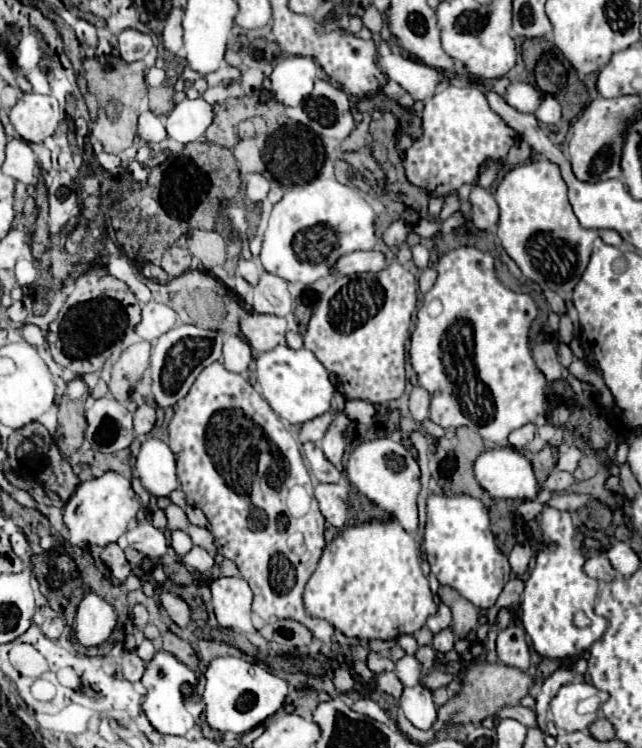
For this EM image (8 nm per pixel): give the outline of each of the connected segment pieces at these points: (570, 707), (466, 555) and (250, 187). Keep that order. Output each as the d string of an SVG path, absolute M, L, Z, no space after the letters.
M587 682L565 684L557 692L557 696L551 700L551 712L553 712L555 726L565 732L585 730L595 720L595 714L579 714L577 706L581 700L589 696L599 696L599 690Z
M465 494L431 496L427 500L427 522L423 534L423 548L439 584L455 588L477 608L491 608L509 580L509 562L497 548L495 536L489 530L489 510L485 504Z
M247 174L247 196L251 202L265 200L269 192L269 180L263 174Z

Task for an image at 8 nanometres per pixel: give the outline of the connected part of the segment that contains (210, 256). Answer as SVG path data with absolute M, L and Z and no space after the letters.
M195 228L195 230L189 230L185 234L185 238L187 238L189 252L203 262L205 270L211 270L213 266L225 262L227 242L215 230L207 232L207 230L197 230Z

